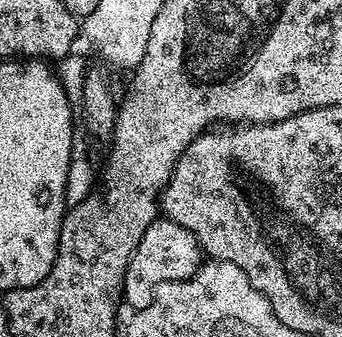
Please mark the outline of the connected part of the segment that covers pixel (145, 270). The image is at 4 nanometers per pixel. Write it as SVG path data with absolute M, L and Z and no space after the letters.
M160 216L153 224L149 224L149 228L145 228L145 236L141 236L141 244L137 244L129 260L121 291L122 301L127 301L132 311L149 308L151 296L161 283L192 278L199 271L200 265L201 251L193 232L173 220Z

